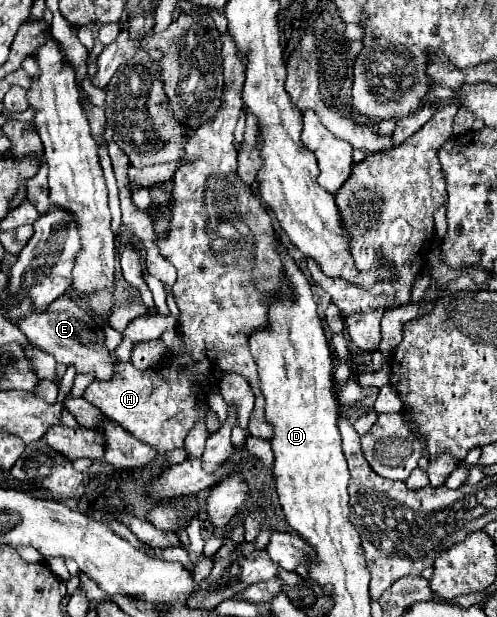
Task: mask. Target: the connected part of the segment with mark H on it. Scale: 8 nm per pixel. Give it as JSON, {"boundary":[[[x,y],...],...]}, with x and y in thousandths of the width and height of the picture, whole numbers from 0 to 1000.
{"boundary":[[[451,55],[443,65],[451,110],[447,172],[370,237],[386,263],[370,266],[350,285],[346,360],[334,386],[318,389],[322,412],[346,425],[358,441],[346,473],[362,502],[354,532],[366,567],[338,571],[318,593],[298,600],[278,600],[262,587],[237,587],[221,616],[189,616],[169,635],[169,645],[185,658],[221,681],[233,681],[278,713],[318,726],[322,736],[370,726],[370,713],[398,681],[414,684],[419,703],[443,697],[435,668],[402,665],[398,652],[414,645],[459,603],[487,606],[507,622],[515,642],[499,681],[499,703],[531,713],[551,707],[551,694],[535,687],[531,677],[531,642],[519,626],[499,548],[507,538],[535,535],[543,525],[527,480],[547,473],[555,483],[579,483],[584,460],[575,457],[571,428],[559,415],[563,392],[547,370],[547,357],[523,331],[523,321],[511,318],[503,301],[475,282],[475,243],[467,230],[491,172],[487,139],[495,100],[487,88],[479,88],[463,55]]]}

